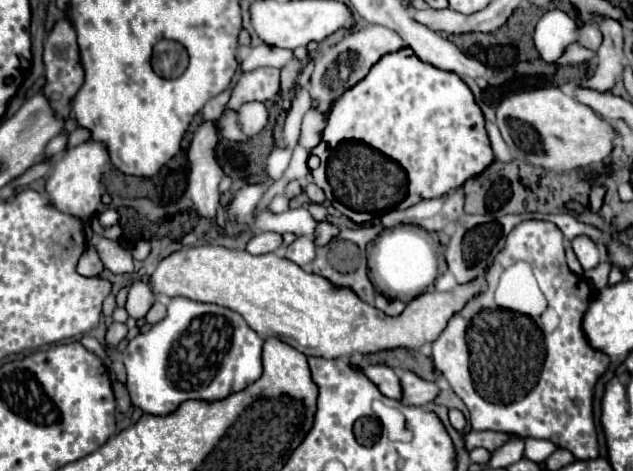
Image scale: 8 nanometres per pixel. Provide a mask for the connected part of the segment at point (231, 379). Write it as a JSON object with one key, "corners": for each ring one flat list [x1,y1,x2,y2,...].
{"corners":[[173,297,167,317,131,339,123,351,131,403,149,415,167,415,187,399,223,399,261,377,261,347,263,339,239,313,213,303]]}

